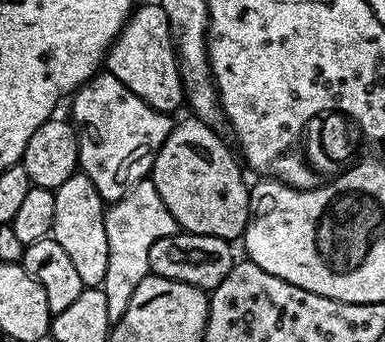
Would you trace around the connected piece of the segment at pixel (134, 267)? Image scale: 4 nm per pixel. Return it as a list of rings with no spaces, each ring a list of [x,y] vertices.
[[[150,177],[140,180],[123,199],[106,207],[108,273],[104,273],[101,288],[104,297],[108,297],[108,317],[112,321],[124,317],[128,301],[132,301],[132,293],[136,293],[136,285],[150,274],[148,253],[152,253],[152,245],[156,245],[160,237],[177,235],[179,230],[178,222],[168,213],[168,205],[164,205],[160,193],[156,193],[156,185]]]

